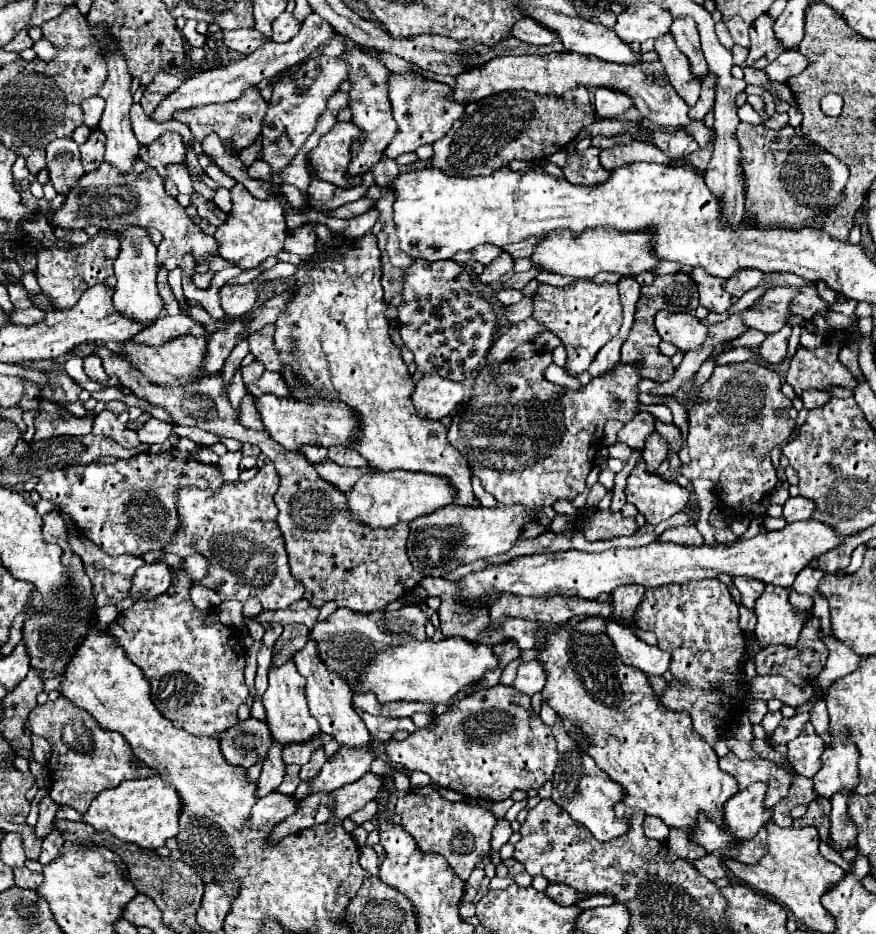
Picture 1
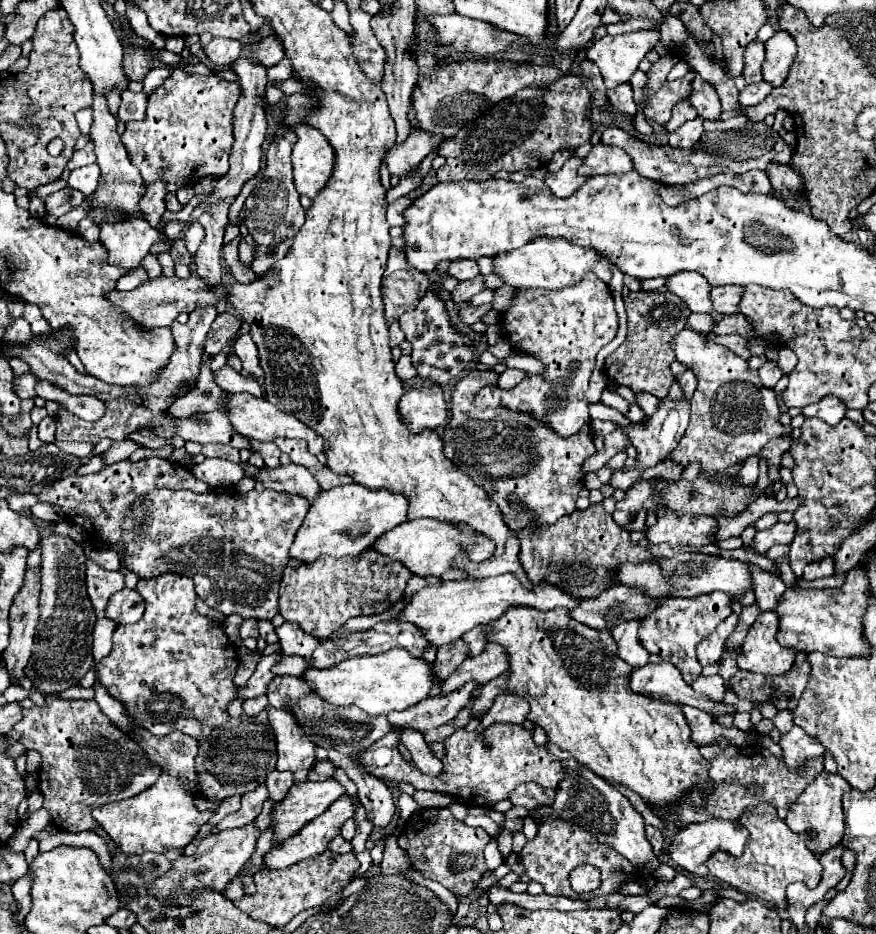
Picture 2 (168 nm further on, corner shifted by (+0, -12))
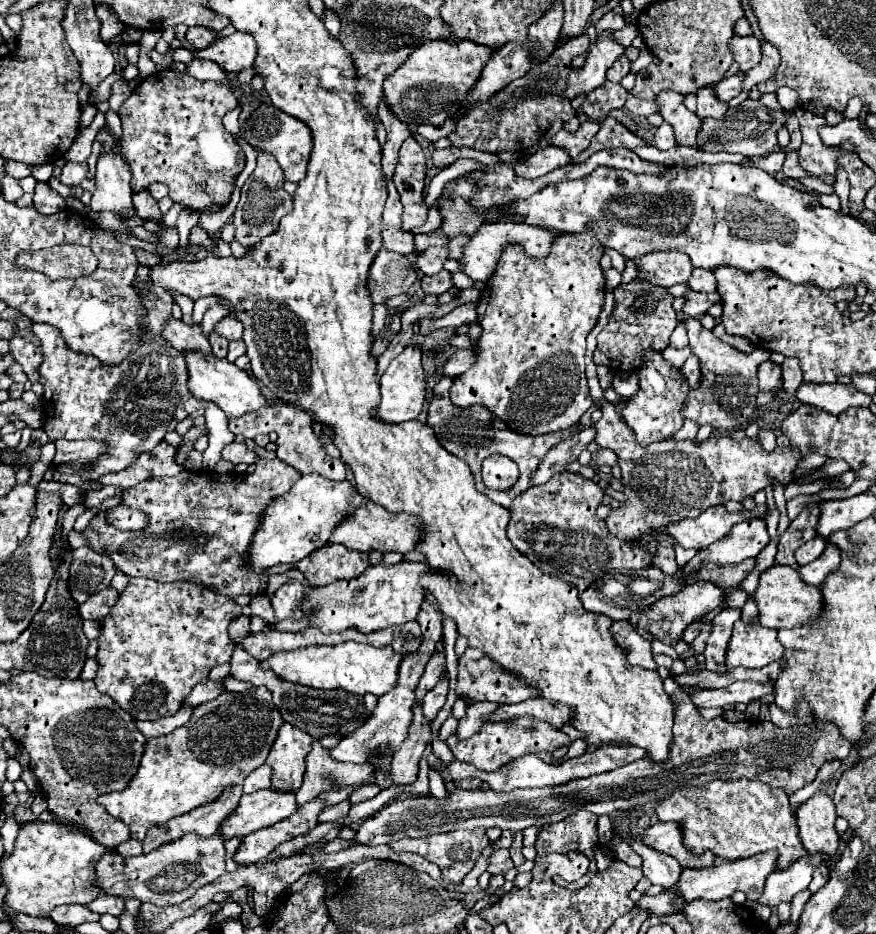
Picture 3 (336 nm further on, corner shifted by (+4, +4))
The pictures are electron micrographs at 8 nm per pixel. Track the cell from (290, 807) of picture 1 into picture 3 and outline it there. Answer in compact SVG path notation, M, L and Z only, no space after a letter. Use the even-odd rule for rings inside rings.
M221 832L209 838L187 834L141 856L123 858L121 854L105 854L103 860L97 862L95 870L97 884L103 888L105 894L123 898L131 896L157 906L179 904L191 898L197 888L225 874L225 836L221 836Z

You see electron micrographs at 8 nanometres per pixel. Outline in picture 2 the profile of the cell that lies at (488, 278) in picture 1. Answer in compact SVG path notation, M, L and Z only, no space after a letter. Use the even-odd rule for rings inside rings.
M481 276L473 278L473 280L467 280L467 282L459 282L457 288L451 292L451 300L455 304L461 304L461 302L467 302L471 296L475 296L477 292L483 290L483 280Z

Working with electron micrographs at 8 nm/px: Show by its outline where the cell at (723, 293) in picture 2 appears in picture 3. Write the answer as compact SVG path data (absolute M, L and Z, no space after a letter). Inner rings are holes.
M695 268L689 280L689 286L695 292L715 292L717 290L717 280L715 274L711 270L703 270L703 268Z

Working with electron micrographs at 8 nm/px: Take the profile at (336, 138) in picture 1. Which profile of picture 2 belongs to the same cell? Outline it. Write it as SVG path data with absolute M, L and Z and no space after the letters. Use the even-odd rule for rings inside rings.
M307 124L291 126L291 130L297 134L291 154L293 182L299 194L313 198L327 184L327 176L331 176L331 144L327 144L327 138L319 130L307 128Z

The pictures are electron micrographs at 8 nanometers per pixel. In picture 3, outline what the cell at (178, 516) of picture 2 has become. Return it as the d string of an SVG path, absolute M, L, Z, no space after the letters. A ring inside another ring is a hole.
M275 458L259 460L255 472L247 474L183 470L181 476L143 480L135 488L121 492L121 504L147 512L149 524L143 532L119 532L119 528L111 528L107 524L107 510L101 510L83 534L89 538L89 548L97 552L105 548L115 568L127 576L155 578L161 582L191 580L227 598L259 596L267 590L267 576L265 570L255 572L247 564L247 550L259 530L263 508L275 496L287 494L299 476L301 472Z

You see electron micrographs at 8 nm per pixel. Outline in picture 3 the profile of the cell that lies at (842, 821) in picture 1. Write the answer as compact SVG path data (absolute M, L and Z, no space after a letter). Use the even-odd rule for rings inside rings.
M823 854L815 856L805 856L803 860L797 860L791 868L787 870L777 870L771 876L767 876L763 896L759 898L761 904L767 906L777 906L781 902L791 902L791 898L805 890L811 882L813 870L823 862Z

